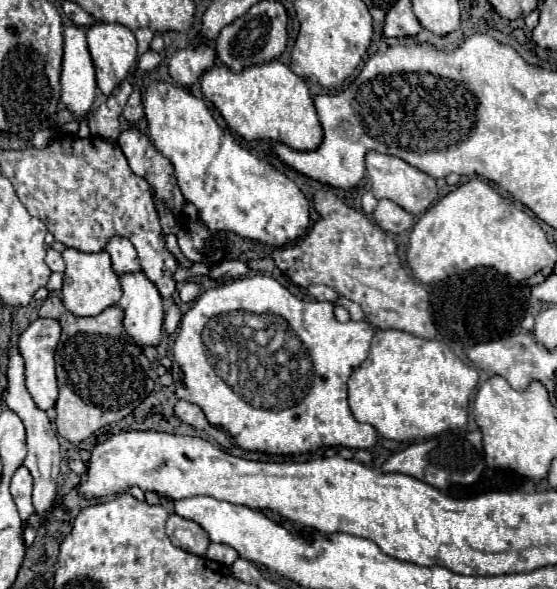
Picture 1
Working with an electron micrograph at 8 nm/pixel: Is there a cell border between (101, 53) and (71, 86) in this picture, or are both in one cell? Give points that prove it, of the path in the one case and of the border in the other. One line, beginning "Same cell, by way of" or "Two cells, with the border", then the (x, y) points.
Two cells, with the border (86, 29), (85, 32), (87, 37), (88, 49), (90, 55), (92, 56), (92, 61), (95, 67), (95, 76), (98, 93)

